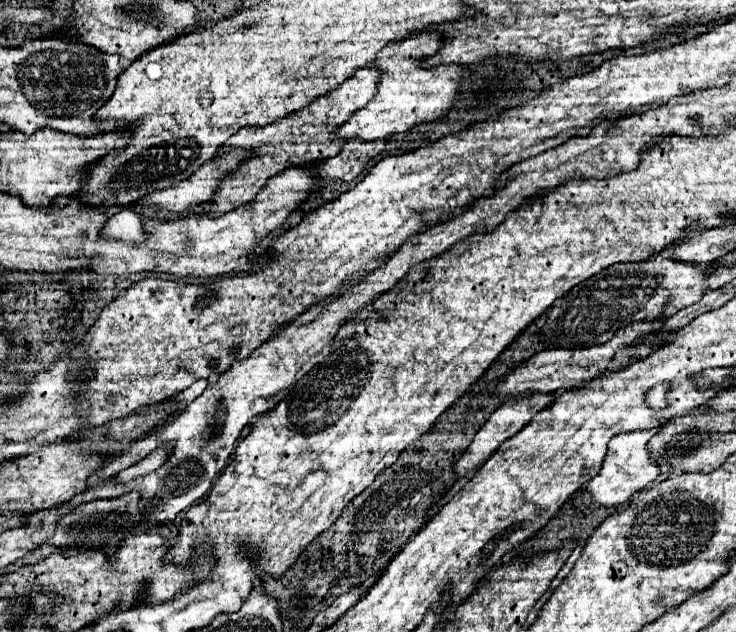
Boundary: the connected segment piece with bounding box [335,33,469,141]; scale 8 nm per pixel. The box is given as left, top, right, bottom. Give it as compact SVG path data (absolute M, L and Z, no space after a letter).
M419 33L413 37L403 39L401 43L385 47L377 59L369 67L381 69L381 81L379 81L379 91L377 95L359 111L355 111L349 121L335 137L341 139L363 139L363 141L373 141L381 137L389 137L395 133L405 133L417 125L435 121L443 113L447 113L457 97L459 97L459 83L463 77L469 75L465 65L437 65L423 69L421 63L431 57L439 49L439 37L435 33Z

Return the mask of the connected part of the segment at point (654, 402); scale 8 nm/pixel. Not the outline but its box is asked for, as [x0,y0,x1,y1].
[647,385,667,411]

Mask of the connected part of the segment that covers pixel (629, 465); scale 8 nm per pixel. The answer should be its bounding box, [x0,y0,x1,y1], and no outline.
[581,429,659,507]

